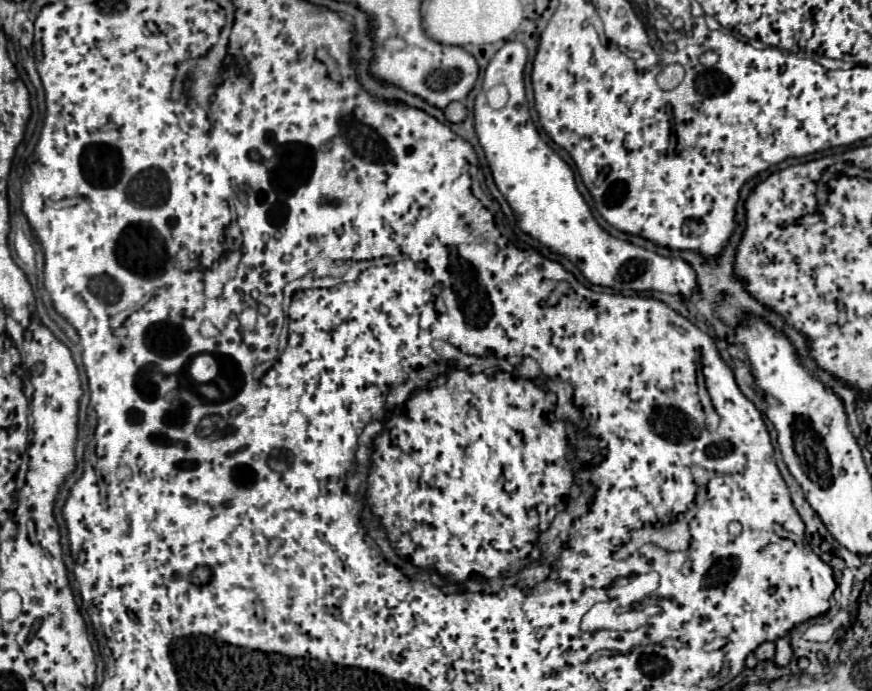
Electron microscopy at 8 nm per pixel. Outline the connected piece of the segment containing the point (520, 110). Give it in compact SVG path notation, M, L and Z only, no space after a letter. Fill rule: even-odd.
M511 39L509 43L505 41L505 45L489 61L481 92L475 99L473 115L475 115L475 133L479 137L480 146L485 151L489 169L493 173L493 181L497 189L503 193L503 197L507 199L509 207L513 209L521 231L531 235L545 247L549 247L553 253L573 261L579 267L579 271L585 275L585 279L593 285L611 287L615 291L661 291L661 293L673 293L673 295L677 293L691 295L697 283L695 283L695 271L689 263L681 259L673 259L673 257L661 257L657 253L635 247L627 241L615 239L597 225L597 221L591 215L591 209L587 207L581 193L577 191L571 167L539 137L531 121L529 105L525 99L525 83L523 83L523 73L527 65L527 49L517 39Z

